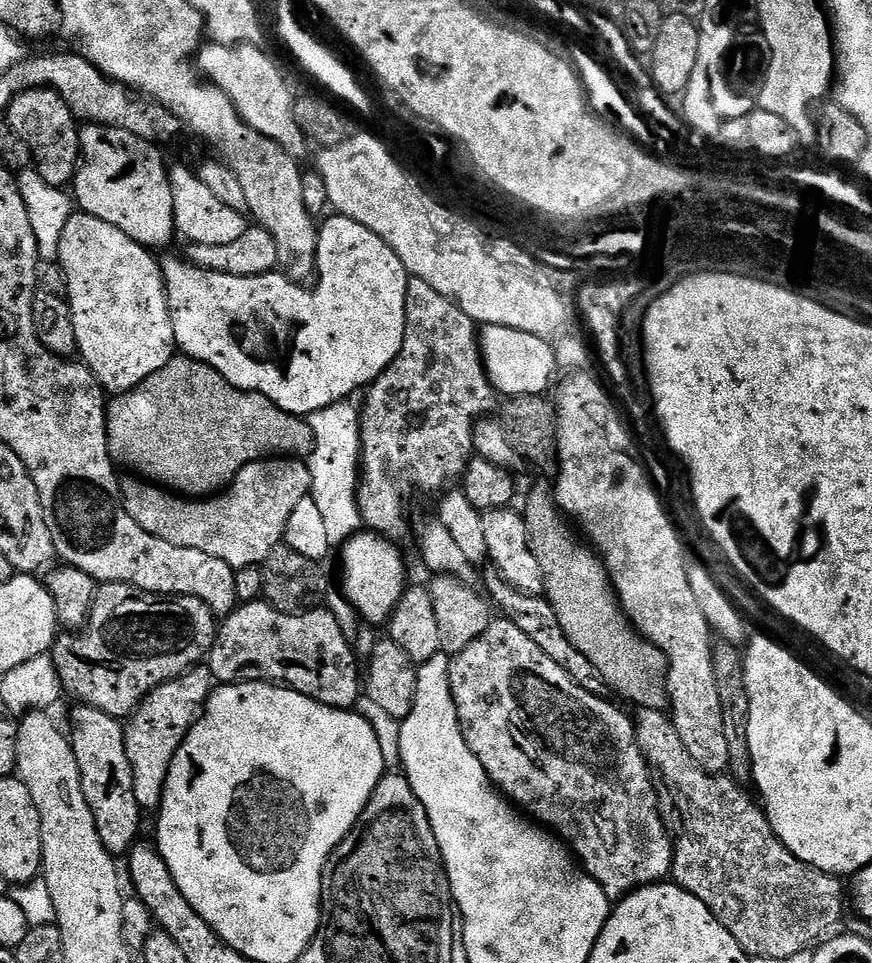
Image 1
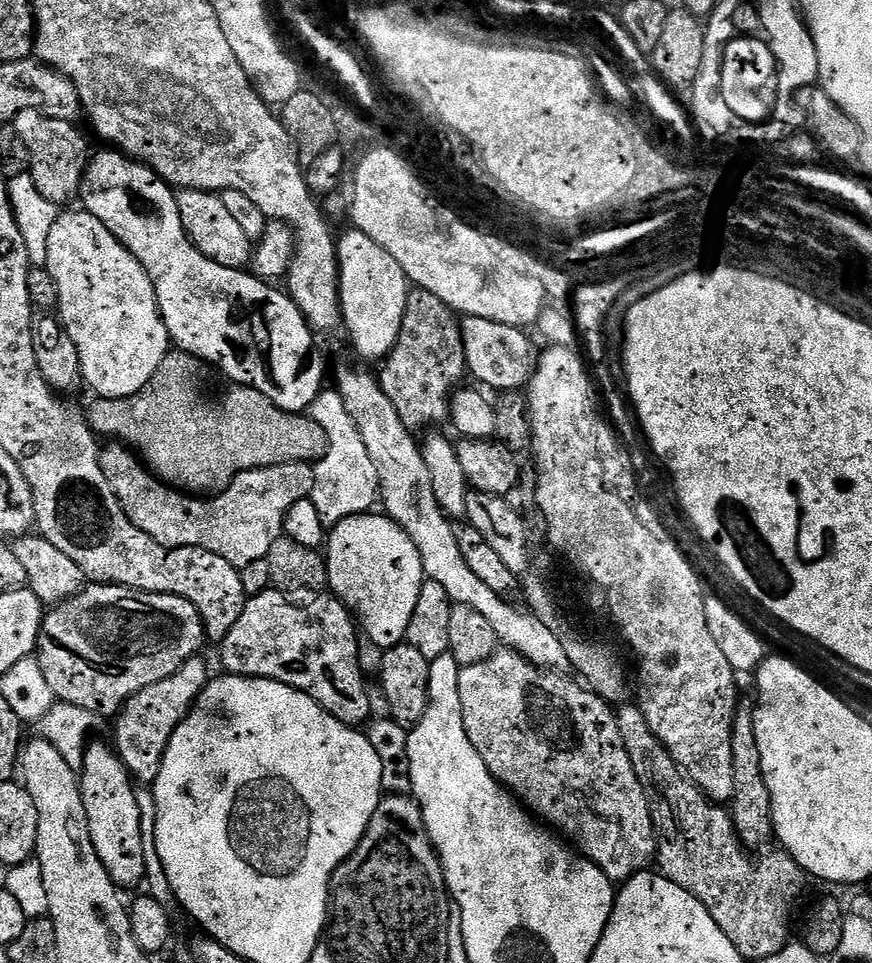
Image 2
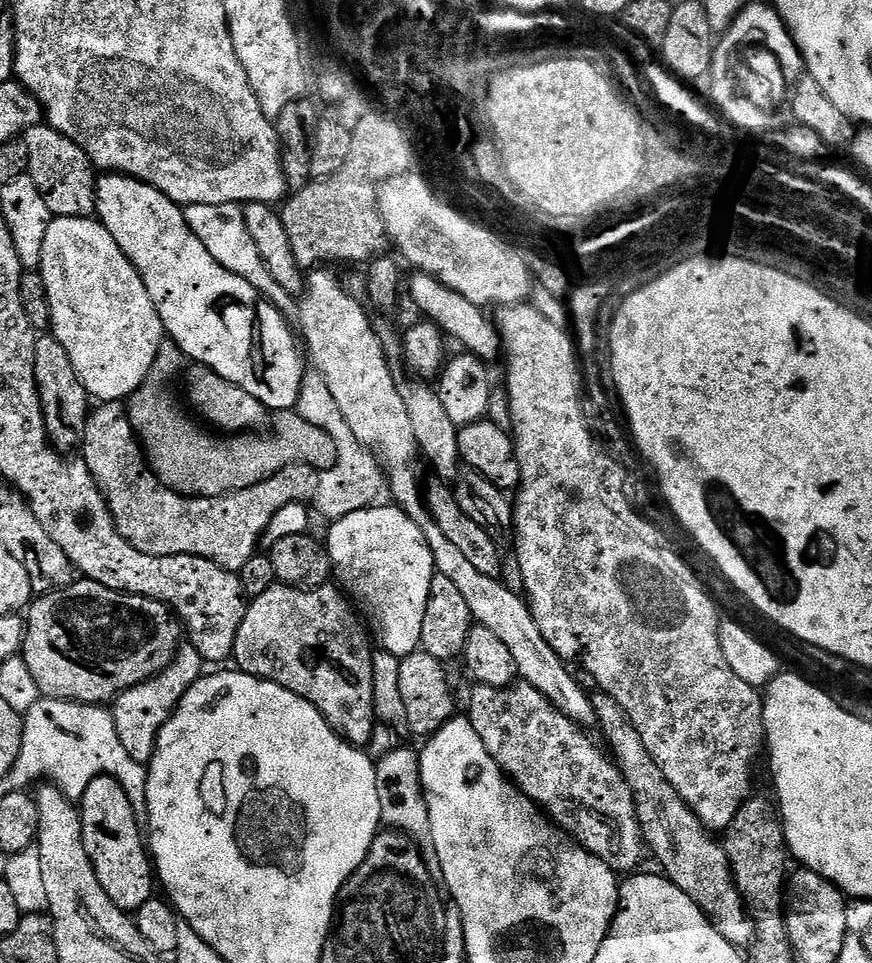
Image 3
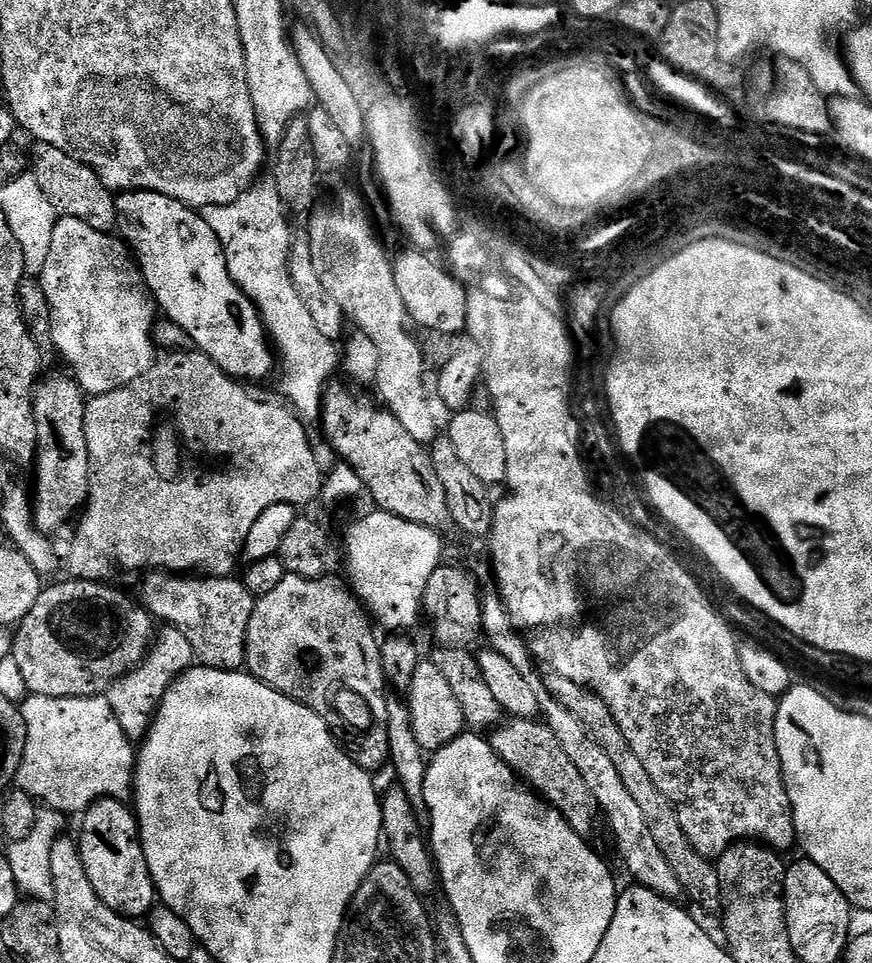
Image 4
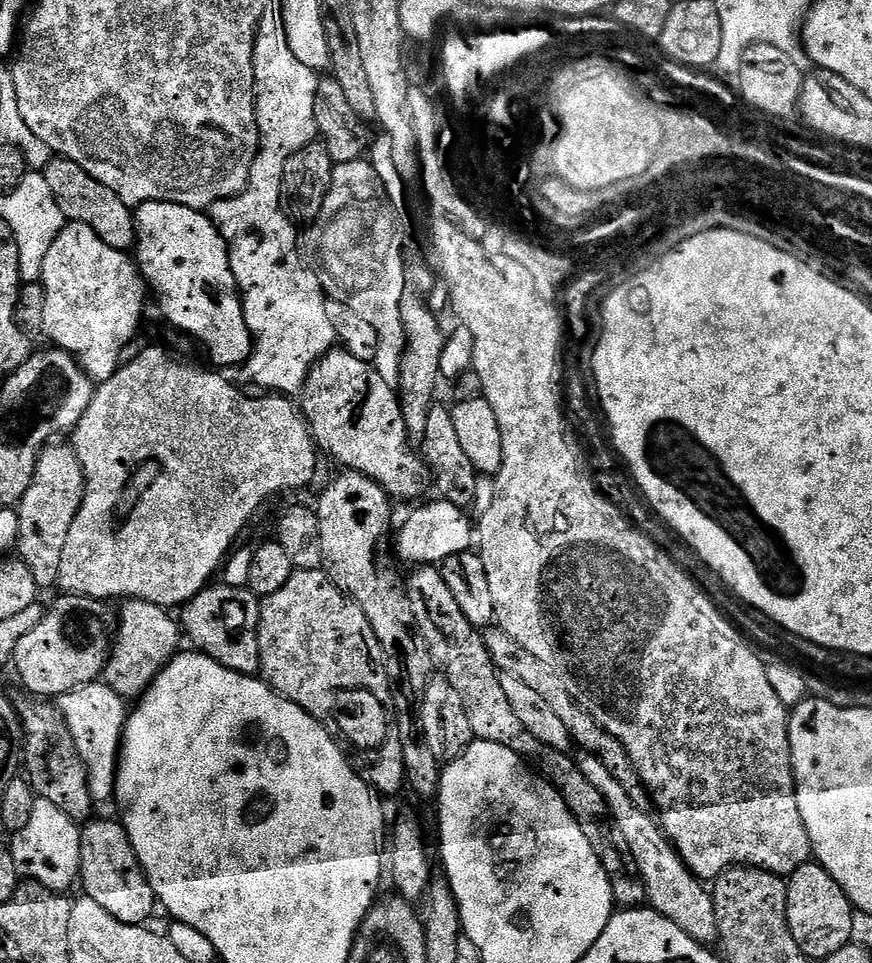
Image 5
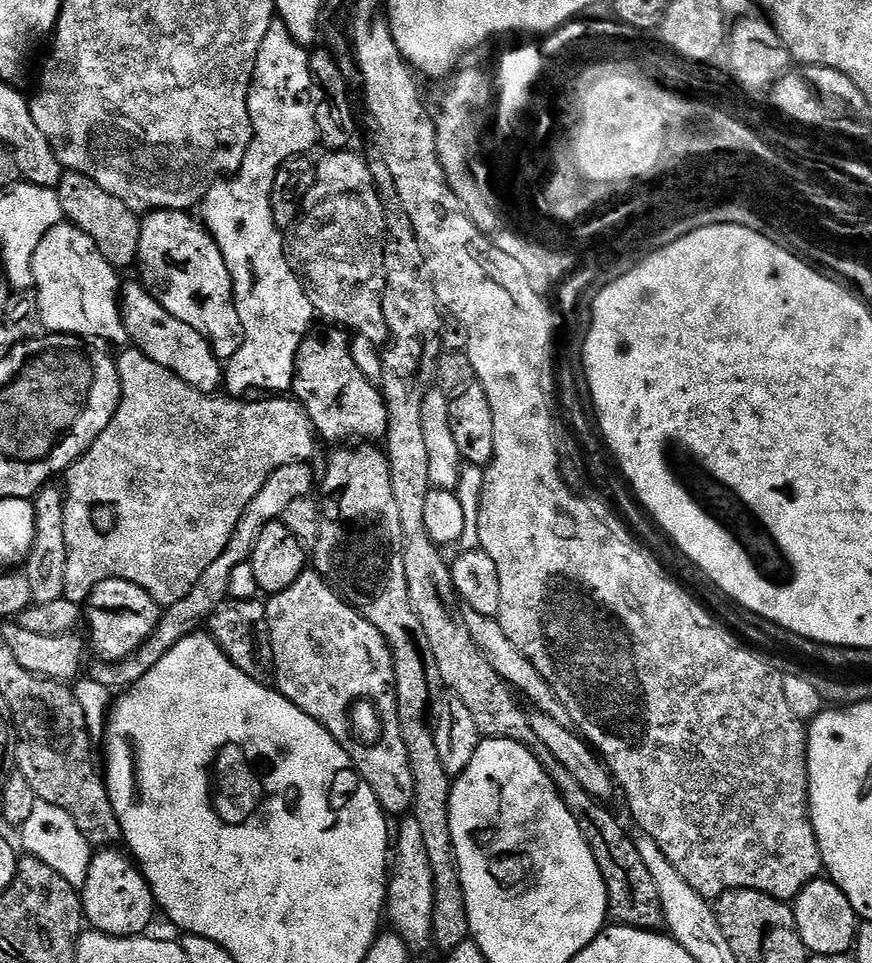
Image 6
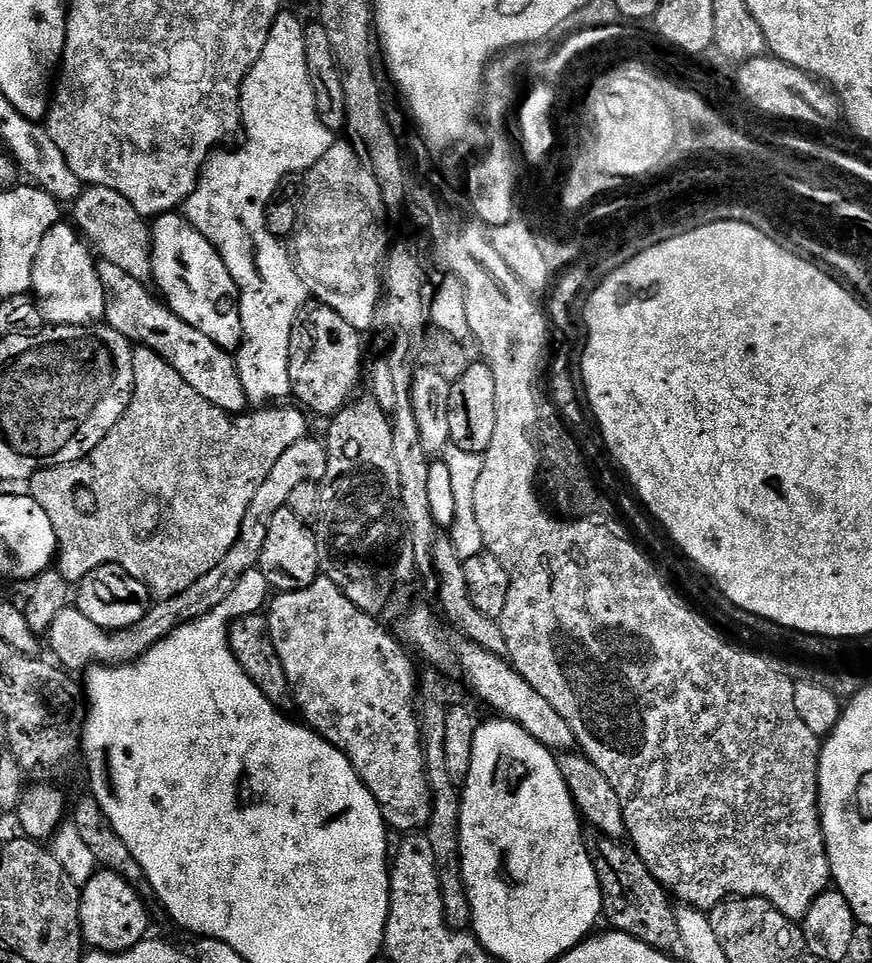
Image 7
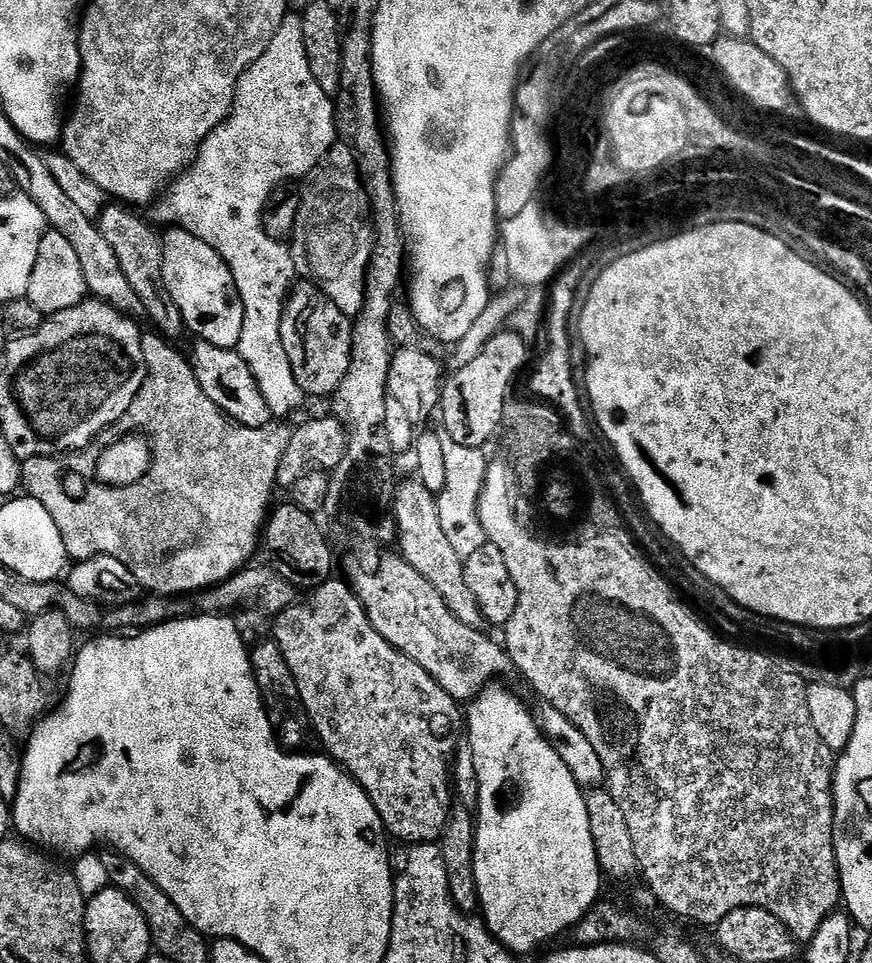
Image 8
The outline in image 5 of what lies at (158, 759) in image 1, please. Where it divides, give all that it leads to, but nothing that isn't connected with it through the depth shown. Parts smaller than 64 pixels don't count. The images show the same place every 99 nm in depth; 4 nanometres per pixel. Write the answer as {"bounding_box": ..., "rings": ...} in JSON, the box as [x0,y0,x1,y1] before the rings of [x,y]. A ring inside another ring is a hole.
{"bounding_box":[103,599,182,702],"rings":[[[125,599],[124,604],[118,608],[118,623],[112,650],[108,658],[108,665],[104,667],[103,683],[114,690],[114,694],[121,696],[125,702],[139,701],[140,697],[147,692],[148,688],[156,681],[158,674],[174,659],[181,651],[182,628],[171,611],[167,608],[160,608],[157,604],[151,604],[145,600]]]}

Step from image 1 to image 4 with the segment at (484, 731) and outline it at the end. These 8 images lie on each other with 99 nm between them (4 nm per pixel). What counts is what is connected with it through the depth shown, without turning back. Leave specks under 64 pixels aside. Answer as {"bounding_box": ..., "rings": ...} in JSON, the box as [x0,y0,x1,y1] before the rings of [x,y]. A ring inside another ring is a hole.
{"bounding_box":[490,718,598,837],"rings":[[[508,718],[491,733],[490,743],[502,762],[506,762],[506,766],[510,766],[533,792],[543,796],[553,808],[557,808],[579,836],[591,837],[596,814],[598,818],[597,800],[590,786],[586,786],[582,774],[578,774],[578,766],[570,762],[570,754],[566,754],[562,742],[558,742],[558,738],[554,736],[554,730],[550,730],[539,719]]]}

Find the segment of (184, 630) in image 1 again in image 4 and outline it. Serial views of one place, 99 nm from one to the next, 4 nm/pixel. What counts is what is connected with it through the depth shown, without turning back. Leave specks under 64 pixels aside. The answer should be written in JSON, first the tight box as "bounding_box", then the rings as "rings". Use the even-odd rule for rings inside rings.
{"bounding_box":[12,578,158,698],"rings":[[[67,578],[41,591],[34,610],[18,625],[12,642],[12,655],[25,678],[27,691],[46,698],[74,698],[75,696],[104,696],[118,678],[140,667],[148,657],[152,642],[158,635],[158,624],[143,604],[132,600],[124,592],[95,580]]]}

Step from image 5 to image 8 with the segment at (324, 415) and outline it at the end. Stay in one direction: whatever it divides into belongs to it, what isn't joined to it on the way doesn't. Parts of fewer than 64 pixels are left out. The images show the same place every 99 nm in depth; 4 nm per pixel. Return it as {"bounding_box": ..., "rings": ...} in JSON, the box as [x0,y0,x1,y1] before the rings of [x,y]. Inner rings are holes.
{"bounding_box":[280,282,353,397],"rings":[[[300,282],[288,293],[288,300],[284,303],[284,313],[280,323],[280,337],[290,362],[290,370],[302,386],[305,397],[331,397],[338,390],[342,378],[346,378],[346,370],[350,370],[352,357],[353,321],[321,288],[311,282]]]}

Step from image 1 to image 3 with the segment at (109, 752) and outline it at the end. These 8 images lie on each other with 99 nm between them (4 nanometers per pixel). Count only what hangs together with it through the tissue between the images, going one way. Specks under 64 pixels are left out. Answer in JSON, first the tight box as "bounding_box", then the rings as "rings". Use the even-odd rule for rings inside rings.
{"bounding_box":[78,776,154,914],"rings":[[[99,776],[86,786],[86,794],[78,801],[80,821],[82,822],[82,842],[86,846],[86,854],[94,866],[94,874],[98,874],[98,882],[102,882],[102,890],[110,894],[110,902],[118,906],[123,912],[134,914],[146,901],[153,899],[152,884],[154,888],[154,865],[146,847],[145,837],[136,821],[134,806],[122,790],[115,776]]]}

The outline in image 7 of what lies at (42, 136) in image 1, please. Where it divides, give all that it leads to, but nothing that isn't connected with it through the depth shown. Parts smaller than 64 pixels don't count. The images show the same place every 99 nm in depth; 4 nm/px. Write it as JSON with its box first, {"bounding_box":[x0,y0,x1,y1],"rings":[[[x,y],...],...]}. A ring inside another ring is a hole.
{"bounding_box":[71,186,152,282],"rings":[[[106,186],[85,187],[71,208],[76,215],[75,227],[83,233],[100,260],[109,260],[114,266],[126,270],[130,278],[145,282],[152,280],[152,234],[149,221],[140,216],[138,210],[134,210],[134,206],[130,206],[130,202],[118,194],[118,190],[110,190]]]}

